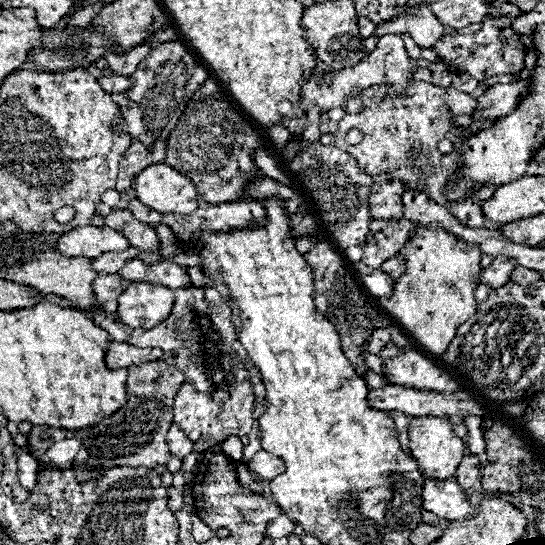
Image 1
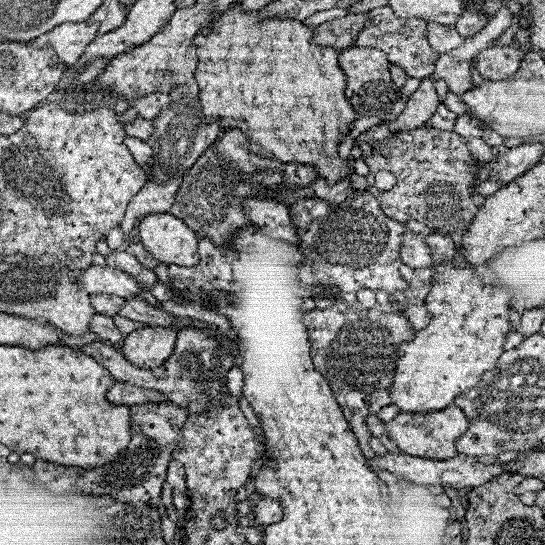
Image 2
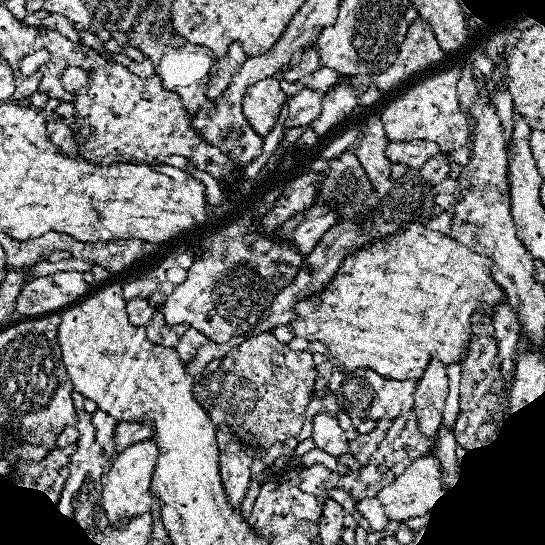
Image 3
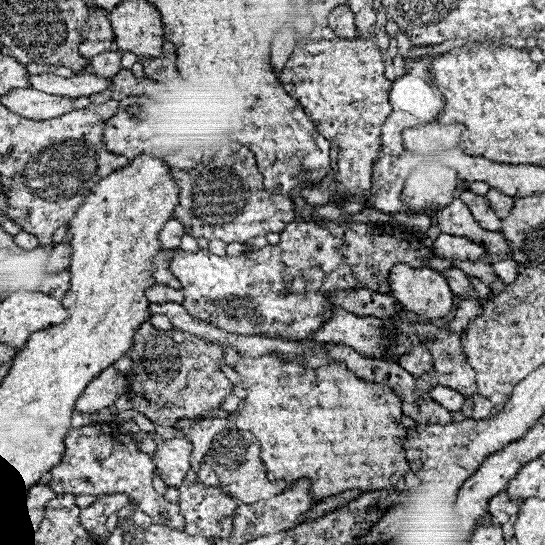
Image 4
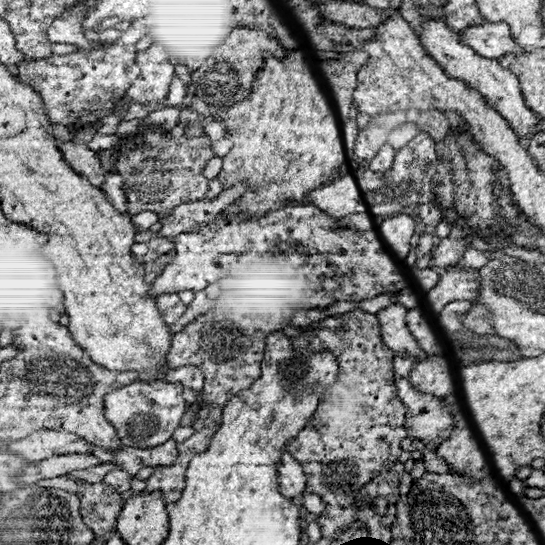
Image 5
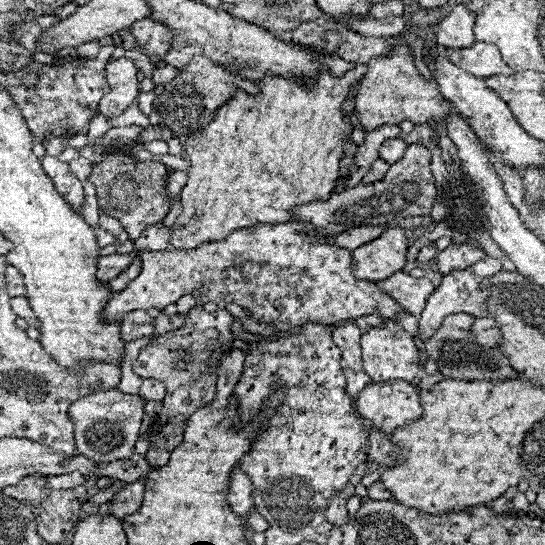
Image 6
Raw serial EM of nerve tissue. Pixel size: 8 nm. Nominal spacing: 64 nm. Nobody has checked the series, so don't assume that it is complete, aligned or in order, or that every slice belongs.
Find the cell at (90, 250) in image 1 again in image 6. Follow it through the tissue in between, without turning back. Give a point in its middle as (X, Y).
(412, 294)

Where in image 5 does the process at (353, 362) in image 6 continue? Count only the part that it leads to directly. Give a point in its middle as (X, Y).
(396, 335)

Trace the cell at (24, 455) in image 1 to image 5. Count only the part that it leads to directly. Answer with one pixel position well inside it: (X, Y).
(539, 481)

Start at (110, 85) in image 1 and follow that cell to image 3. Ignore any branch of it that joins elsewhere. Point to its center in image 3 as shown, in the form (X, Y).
(434, 169)

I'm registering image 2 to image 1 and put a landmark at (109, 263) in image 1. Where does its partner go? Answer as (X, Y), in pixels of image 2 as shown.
(113, 305)

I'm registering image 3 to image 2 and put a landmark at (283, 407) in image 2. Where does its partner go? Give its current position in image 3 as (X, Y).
(144, 192)

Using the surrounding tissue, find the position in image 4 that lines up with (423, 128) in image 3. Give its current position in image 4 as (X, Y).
(480, 367)

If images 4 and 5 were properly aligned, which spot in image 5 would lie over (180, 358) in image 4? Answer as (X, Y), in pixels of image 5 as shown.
(168, 180)

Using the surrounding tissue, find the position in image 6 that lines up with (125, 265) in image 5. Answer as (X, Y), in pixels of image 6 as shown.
(93, 276)

